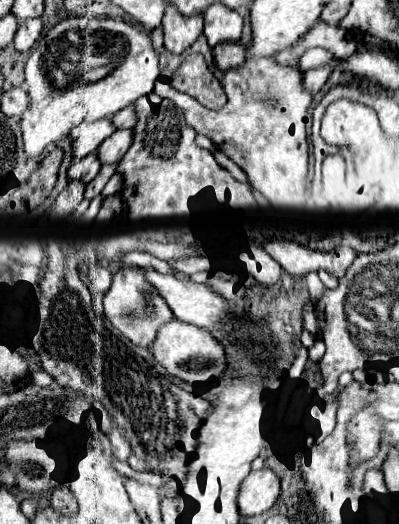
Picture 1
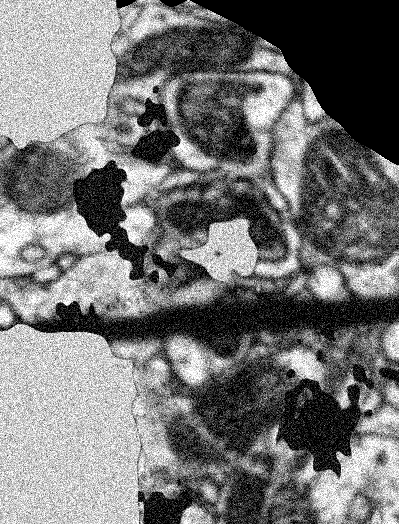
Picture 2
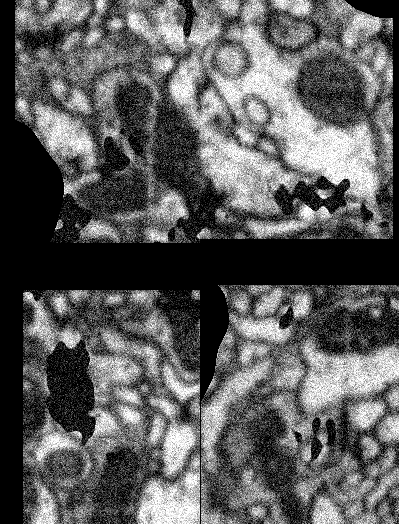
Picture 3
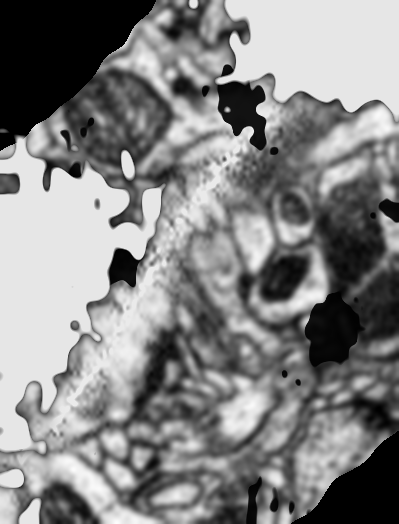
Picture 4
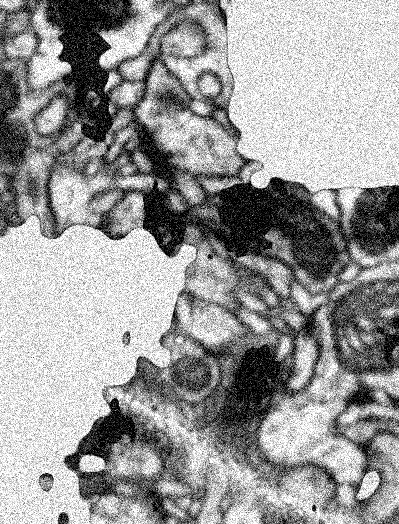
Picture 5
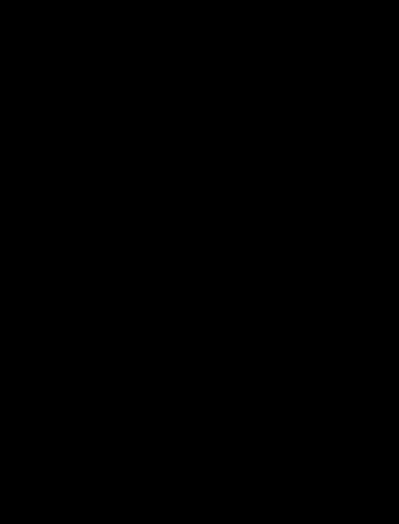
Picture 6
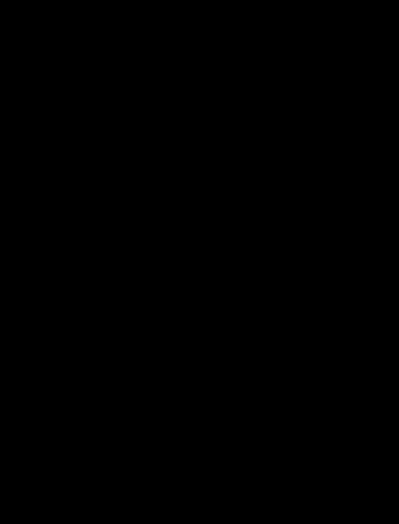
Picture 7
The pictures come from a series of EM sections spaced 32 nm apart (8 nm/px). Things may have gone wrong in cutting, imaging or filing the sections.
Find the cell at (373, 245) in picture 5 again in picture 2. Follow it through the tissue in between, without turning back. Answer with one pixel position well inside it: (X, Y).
(223, 120)

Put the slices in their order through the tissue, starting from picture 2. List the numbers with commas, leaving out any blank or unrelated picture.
2, 3, 5, 4, 1

